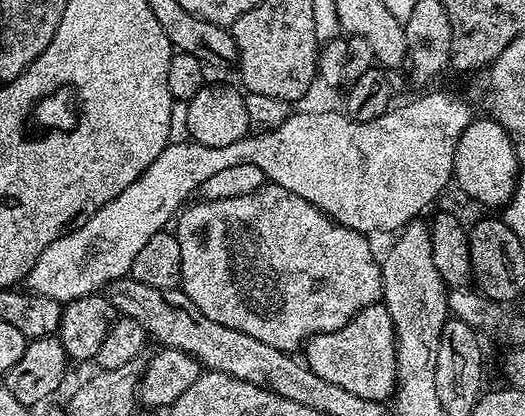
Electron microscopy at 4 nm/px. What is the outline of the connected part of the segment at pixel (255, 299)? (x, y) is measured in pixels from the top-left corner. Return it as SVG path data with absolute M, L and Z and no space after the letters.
M269 183L251 195L198 202L180 210L175 236L181 256L180 288L207 319L243 331L243 335L251 335L259 343L297 351L309 338L343 327L363 307L382 300L381 267L378 254L373 254L369 246L370 238L343 227L322 209L307 203L307 199Z

